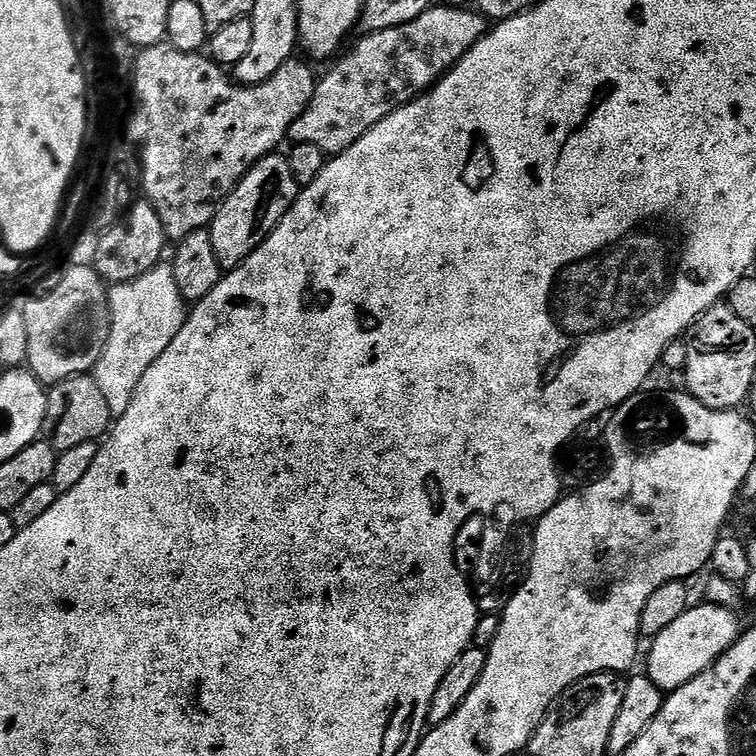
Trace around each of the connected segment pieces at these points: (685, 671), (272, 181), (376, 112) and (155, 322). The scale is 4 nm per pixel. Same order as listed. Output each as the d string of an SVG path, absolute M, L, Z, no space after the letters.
M709 602L689 607L688 611L670 622L666 630L662 630L651 641L652 649L648 652L648 668L646 674L659 687L661 692L667 694L686 686L696 676L700 676L711 668L724 652L730 650L732 645L740 639L742 627L740 620L731 607L717 607Z
M287 155L263 156L240 179L239 186L225 198L212 219L212 245L221 269L231 270L240 267L244 259L251 256L279 226L280 219L289 212L301 191L301 185L296 183L290 170Z
M433 6L427 8L418 18L402 26L367 33L363 37L365 40L358 41L356 49L349 56L341 55L331 65L333 68L322 76L317 83L316 94L310 106L292 124L291 139L296 144L318 146L329 157L340 156L346 150L350 150L354 142L361 140L371 128L378 126L378 122L385 120L390 113L397 112L405 104L412 103L416 97L429 91L444 73L454 68L458 61L486 35L485 17L479 11L468 11L467 7Z
M160 262L156 267L132 281L113 283L108 290L108 305L112 321L106 346L102 350L102 358L96 364L94 375L98 382L98 390L106 398L113 417L119 418L126 414L146 370L154 366L154 362L168 349L170 342L178 338L186 319L186 301L178 290L178 282L174 282L174 270L171 263Z

